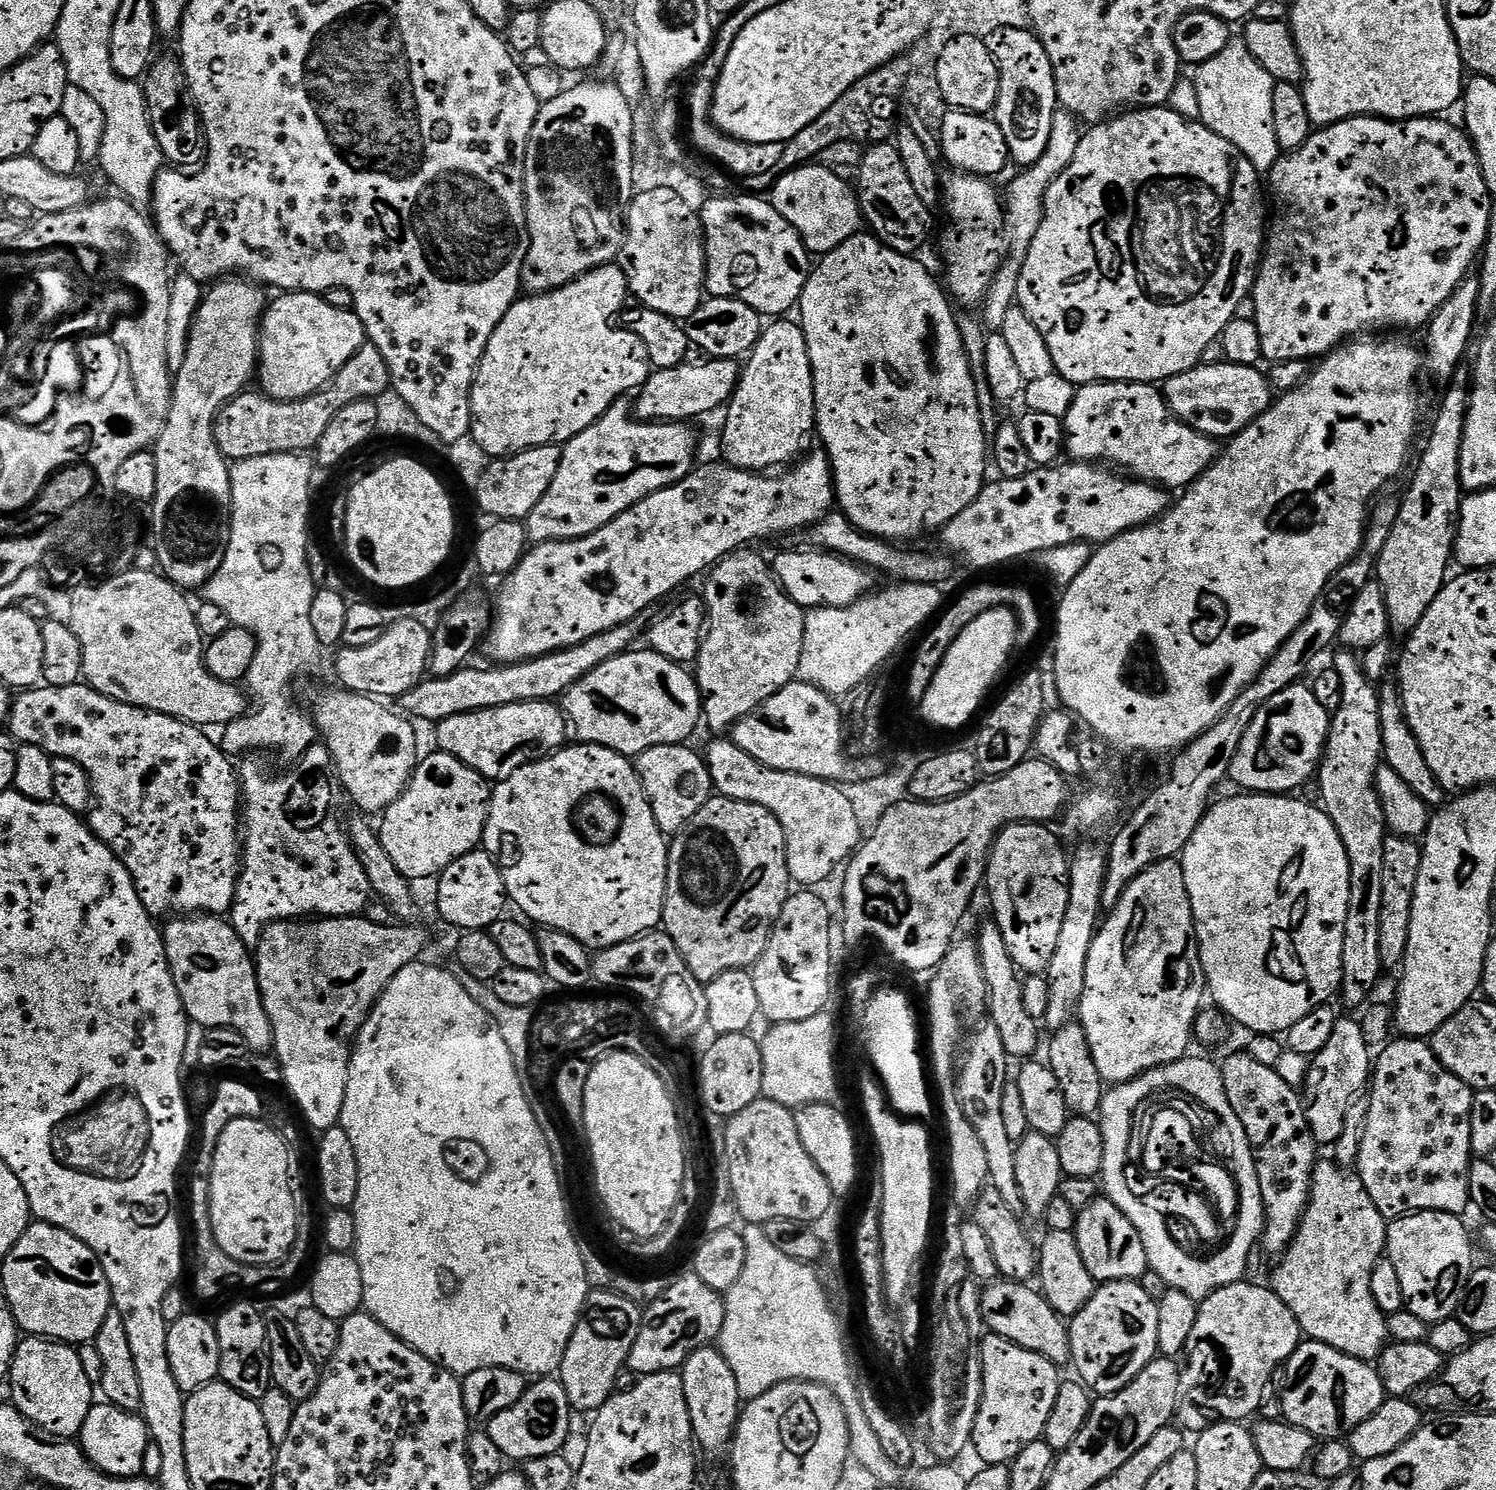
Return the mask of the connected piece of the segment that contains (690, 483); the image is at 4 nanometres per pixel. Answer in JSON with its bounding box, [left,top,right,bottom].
[482,450,836,666]

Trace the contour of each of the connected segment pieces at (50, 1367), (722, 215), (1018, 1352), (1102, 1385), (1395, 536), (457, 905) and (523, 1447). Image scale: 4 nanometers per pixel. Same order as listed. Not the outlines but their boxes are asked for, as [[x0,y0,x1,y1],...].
[[6,1336,94,1438],[698,194,814,318],[971,1334,1062,1465],[1067,1280,1158,1397],[1375,371,1470,634],[436,850,506,930],[486,1378,574,1462]]

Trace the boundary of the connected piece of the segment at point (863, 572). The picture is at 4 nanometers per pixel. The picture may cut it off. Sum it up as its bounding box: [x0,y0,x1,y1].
[771,552,873,608]

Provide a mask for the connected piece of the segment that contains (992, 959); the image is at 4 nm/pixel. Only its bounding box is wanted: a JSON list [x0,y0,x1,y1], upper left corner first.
[976,920,1039,1056]

